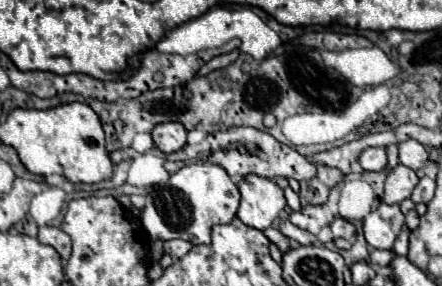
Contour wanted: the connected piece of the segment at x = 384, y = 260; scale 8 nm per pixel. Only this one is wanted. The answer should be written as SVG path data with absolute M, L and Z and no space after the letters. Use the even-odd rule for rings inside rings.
M371 248L369 254L371 254L369 260L377 262L377 264L381 264L381 266L391 264L391 256L395 256L395 252L389 252L389 250L375 250L375 248Z

